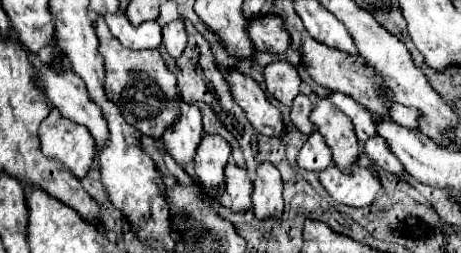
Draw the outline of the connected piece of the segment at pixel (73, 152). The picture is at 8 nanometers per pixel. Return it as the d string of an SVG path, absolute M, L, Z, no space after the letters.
M55 107L41 123L39 137L43 155L65 165L77 179L83 179L95 163L95 139L89 129L61 117Z

